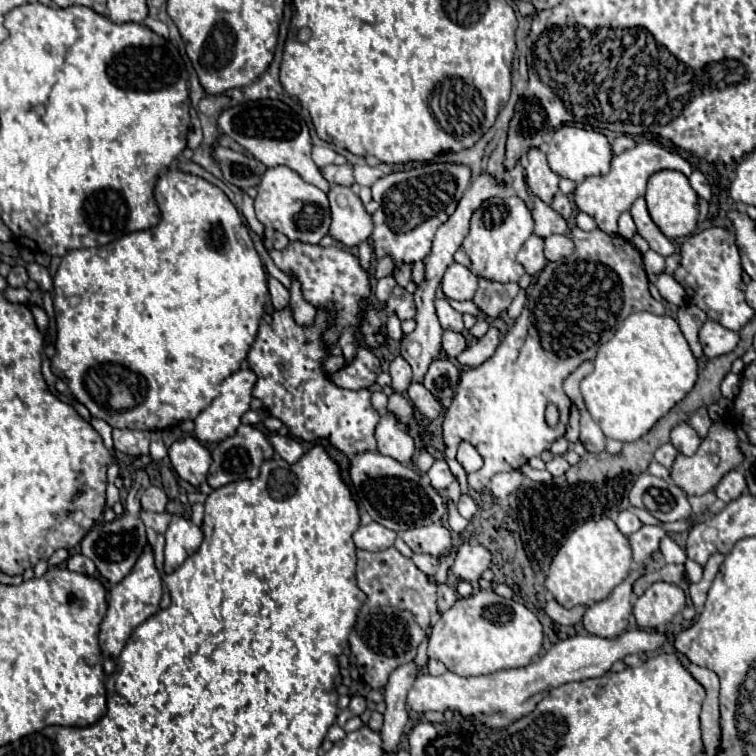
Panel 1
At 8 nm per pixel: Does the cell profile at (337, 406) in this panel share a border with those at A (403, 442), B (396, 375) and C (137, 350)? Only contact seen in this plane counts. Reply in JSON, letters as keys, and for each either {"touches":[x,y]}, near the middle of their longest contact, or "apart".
{"A":{"touches":[374,432]},"B":"apart","C":{"touches":[254,342]}}

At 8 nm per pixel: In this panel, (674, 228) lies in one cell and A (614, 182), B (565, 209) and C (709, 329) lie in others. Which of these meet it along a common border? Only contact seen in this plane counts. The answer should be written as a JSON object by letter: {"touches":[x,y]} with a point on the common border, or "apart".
{"A":{"touches":[663,169]},"B":"apart","C":"apart"}

